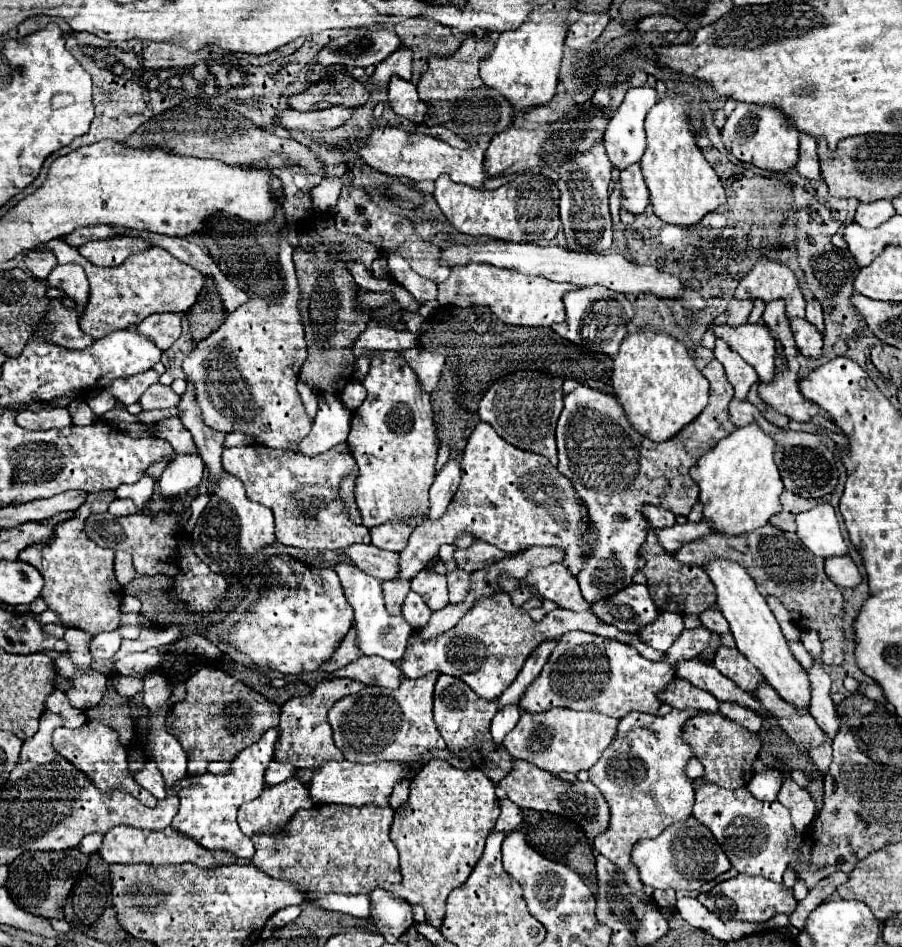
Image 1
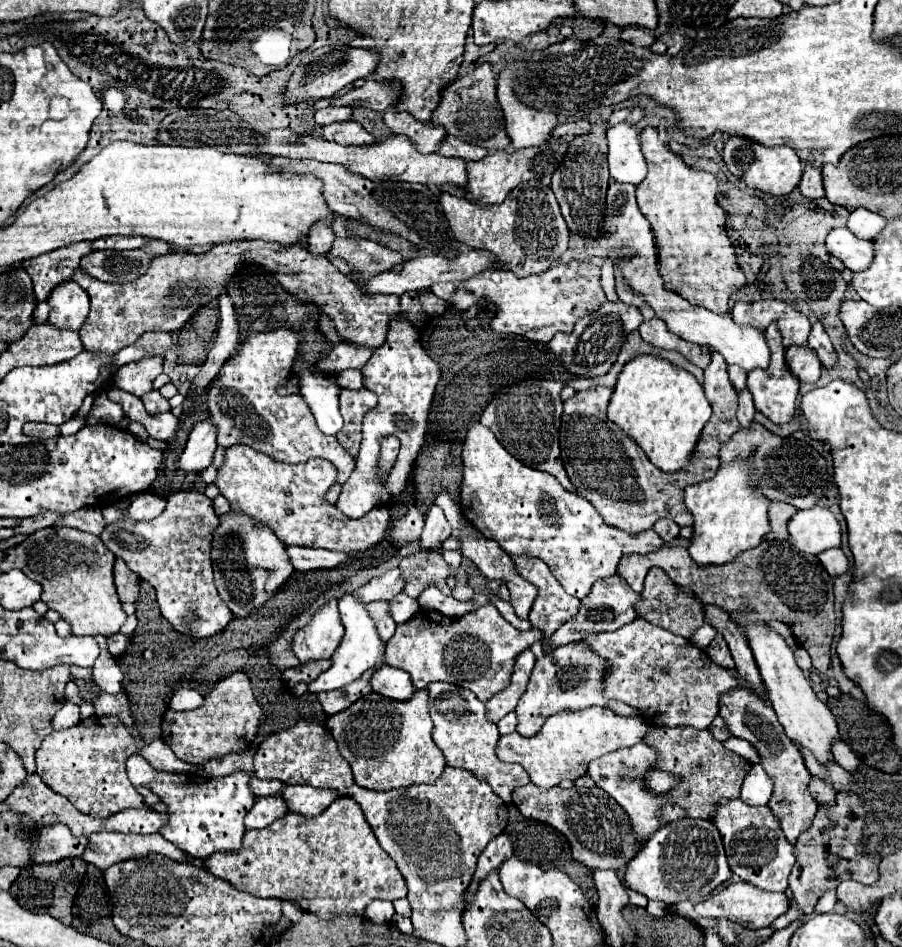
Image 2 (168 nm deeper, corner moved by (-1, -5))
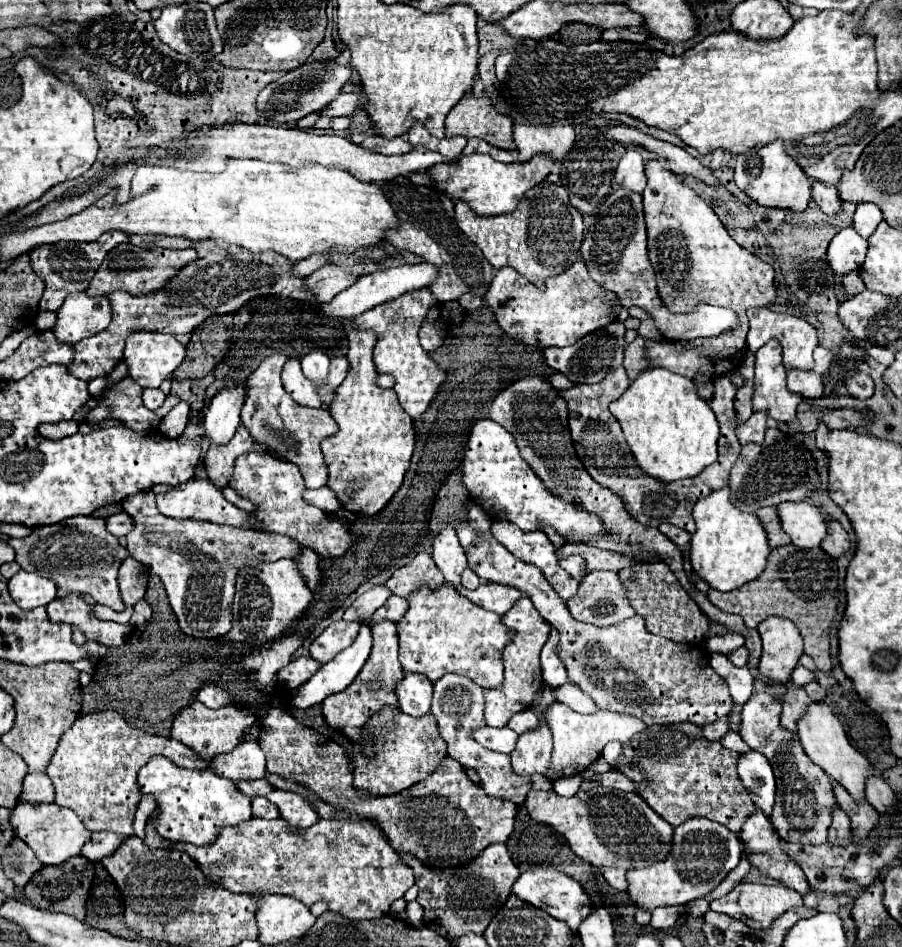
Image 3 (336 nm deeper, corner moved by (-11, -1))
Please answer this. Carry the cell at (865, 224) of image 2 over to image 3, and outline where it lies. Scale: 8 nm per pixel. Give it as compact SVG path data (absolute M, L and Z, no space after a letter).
M860 204L854 212L854 230L862 236L868 238L872 236L872 232L878 228L878 224L882 222L882 210L876 204Z

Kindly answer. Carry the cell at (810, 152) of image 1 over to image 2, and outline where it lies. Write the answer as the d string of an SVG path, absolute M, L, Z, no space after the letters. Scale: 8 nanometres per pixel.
M806 164L804 166L804 176L802 176L802 182L798 186L798 190L802 192L802 196L806 196L808 200L818 200L824 196L824 186L822 186L822 176L820 176L820 170Z

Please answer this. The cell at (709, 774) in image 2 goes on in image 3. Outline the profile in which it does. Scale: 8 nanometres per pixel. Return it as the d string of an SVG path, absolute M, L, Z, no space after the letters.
M692 722L650 726L624 746L624 756L626 764L620 766L620 772L642 784L638 794L672 826L694 816L704 816L738 832L754 808L736 772L740 754L724 748L720 742L706 740L702 728Z

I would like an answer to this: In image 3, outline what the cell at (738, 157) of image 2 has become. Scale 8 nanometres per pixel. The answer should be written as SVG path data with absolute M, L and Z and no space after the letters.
M776 140L764 148L750 148L742 154L736 154L734 162L734 182L740 190L744 190L754 202L772 208L790 208L804 210L810 202L810 186L812 180L804 174L798 162L786 152L786 144Z

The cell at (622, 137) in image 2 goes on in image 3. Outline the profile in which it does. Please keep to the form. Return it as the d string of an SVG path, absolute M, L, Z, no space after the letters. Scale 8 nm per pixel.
M630 146L626 150L626 154L620 158L616 174L614 174L616 184L634 190L634 192L642 192L646 188L646 172L644 172L644 160L638 152L636 146Z

